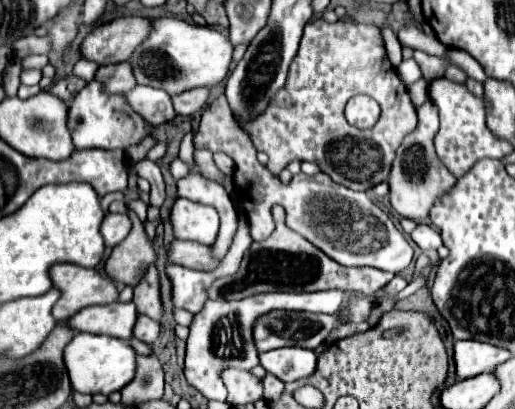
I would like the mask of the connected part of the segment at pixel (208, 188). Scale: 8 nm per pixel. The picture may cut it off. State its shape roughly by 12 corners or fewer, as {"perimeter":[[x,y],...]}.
{"perimeter":[[202,176],[178,180],[178,194],[210,204],[220,230],[234,230],[234,204],[222,184]]}

